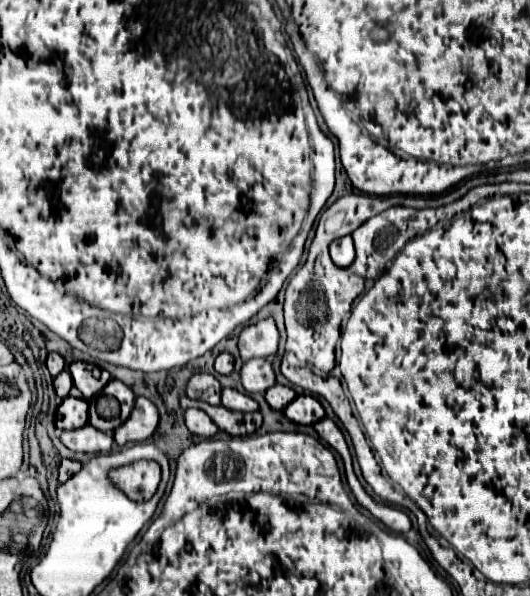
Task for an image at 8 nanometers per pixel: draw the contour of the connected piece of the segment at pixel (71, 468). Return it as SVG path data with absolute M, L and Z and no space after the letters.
M63 458L61 464L59 464L59 482L67 482L73 474L77 474L81 470L81 462L77 460L69 460L69 458Z

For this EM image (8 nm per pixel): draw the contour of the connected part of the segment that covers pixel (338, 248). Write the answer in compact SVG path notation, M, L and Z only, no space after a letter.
M343 236L343 238L337 238L331 246L329 246L329 252L331 252L331 258L337 266L345 268L353 262L355 258L355 246L353 246L353 238L351 236Z

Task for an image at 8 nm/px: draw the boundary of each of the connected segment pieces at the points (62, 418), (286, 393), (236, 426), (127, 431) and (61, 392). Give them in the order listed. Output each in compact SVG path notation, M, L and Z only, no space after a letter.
M67 396L63 400L63 404L57 408L57 418L55 418L55 426L61 430L75 430L87 424L87 412L89 412L89 404L85 398L73 398Z
M275 384L271 390L265 392L265 400L267 400L267 404L269 404L273 410L283 410L293 398L295 398L295 392L293 392L293 388L289 388L289 386L279 386L279 384Z
M183 396L181 400L181 408L199 408L203 412L207 412L211 416L211 420L219 426L219 430L227 432L229 436L251 436L257 428L261 428L261 412L233 412L227 410L223 406L211 406L199 400L191 400L187 396Z
M139 396L135 400L135 408L133 408L129 420L113 432L113 438L119 446L123 446L127 442L143 442L149 436L153 436L157 426L159 426L159 412L157 412L155 404L151 400L147 400L145 396Z
M67 370L61 372L61 374L55 378L55 392L57 392L57 396L65 398L65 396L69 394L71 386L73 386L73 380L71 380L71 374L69 374Z

